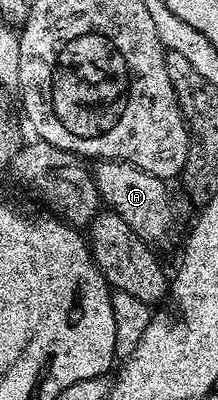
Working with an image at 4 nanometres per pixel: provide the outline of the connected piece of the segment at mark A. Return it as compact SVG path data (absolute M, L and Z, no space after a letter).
M120 159L99 160L94 167L94 178L101 200L115 215L122 217L130 229L134 229L139 239L149 245L157 245L167 237L172 227L172 199L164 188L167 187L165 180Z

